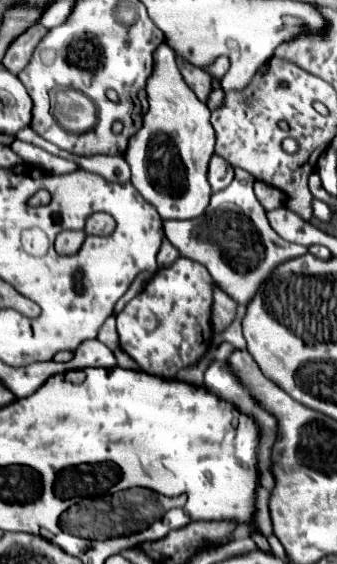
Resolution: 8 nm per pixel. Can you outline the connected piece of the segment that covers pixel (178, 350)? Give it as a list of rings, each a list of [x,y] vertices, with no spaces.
[[[179,257],[171,267],[159,269],[153,279],[145,285],[145,289],[133,297],[123,311],[117,315],[117,331],[121,337],[121,349],[131,355],[137,365],[159,377],[173,377],[179,369],[197,363],[211,345],[211,303],[213,303],[213,279],[207,269],[187,257]]]

